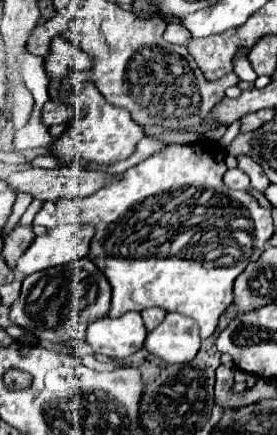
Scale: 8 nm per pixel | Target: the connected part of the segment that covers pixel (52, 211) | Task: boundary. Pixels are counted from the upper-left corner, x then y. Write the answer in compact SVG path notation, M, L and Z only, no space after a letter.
M46 201L46 203L42 205L42 209L36 213L36 217L34 217L34 225L44 225L44 227L48 227L48 229L56 227L56 225L58 225L56 203Z

